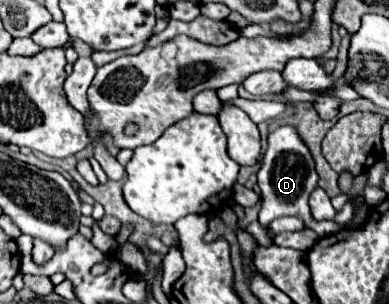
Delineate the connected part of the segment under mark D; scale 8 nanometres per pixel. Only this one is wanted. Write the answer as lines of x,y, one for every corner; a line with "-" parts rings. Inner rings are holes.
281,126
275,132
269,134
269,146
263,154
263,162
261,168
257,172
259,176
259,188
261,188
261,212
259,212
259,222
261,226
268,228
269,222
273,222
275,218
281,216
297,216
305,222
305,226
317,232
318,236
325,237
341,230
355,230
361,228
365,224
367,218
367,208
361,206
359,212
353,216
351,222
347,224
337,224
333,220
315,221
311,218
309,212
309,194
311,190
317,186
317,172
315,172
315,162
307,150
307,146
303,144
303,140
299,138
299,134
295,132
293,126

